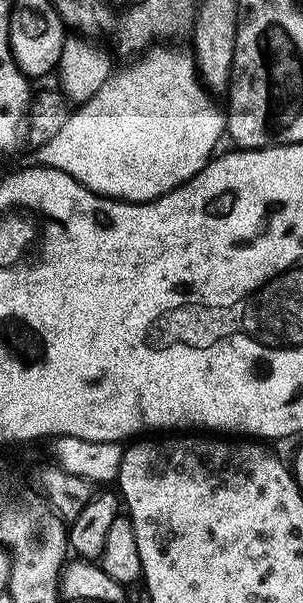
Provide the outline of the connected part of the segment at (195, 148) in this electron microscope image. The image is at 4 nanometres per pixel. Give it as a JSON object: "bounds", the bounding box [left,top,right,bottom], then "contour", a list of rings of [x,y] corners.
{"bounds":[40,46,228,204],"contour":[[[154,46],[149,50],[141,53],[126,69],[115,71],[108,82],[104,82],[104,90],[100,90],[96,94],[96,98],[92,98],[87,104],[81,105],[77,110],[71,111],[70,121],[64,126],[64,130],[60,130],[60,134],[56,134],[56,138],[52,138],[52,142],[40,149],[42,156],[41,163],[52,170],[60,170],[64,174],[68,174],[72,178],[76,178],[90,192],[96,193],[98,196],[104,196],[108,200],[126,200],[129,204],[147,204],[153,200],[158,200],[162,196],[166,196],[169,192],[175,192],[180,186],[184,186],[192,178],[196,178],[215,159],[218,147],[225,141],[228,136],[228,120],[218,108],[214,108],[214,104],[210,101],[211,93],[207,91],[202,82],[202,77],[198,70],[198,61],[193,51],[182,48],[174,48],[178,46]]]}

